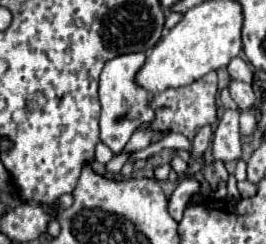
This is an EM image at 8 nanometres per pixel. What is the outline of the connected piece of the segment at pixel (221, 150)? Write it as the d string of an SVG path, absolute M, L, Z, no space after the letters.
M227 109L217 123L213 139L213 157L217 161L237 161L241 159L241 141L239 141L239 111Z

